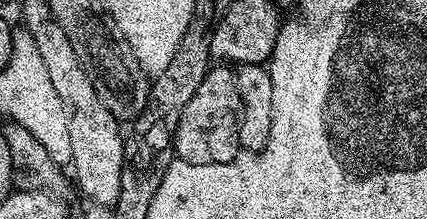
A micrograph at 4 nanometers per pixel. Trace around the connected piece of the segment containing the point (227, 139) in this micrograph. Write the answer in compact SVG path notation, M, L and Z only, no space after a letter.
M224 65L213 66L206 73L202 85L198 85L198 93L190 97L190 105L182 109L182 121L178 121L176 130L175 158L185 159L194 165L229 163L238 155L236 130L239 124L240 94L235 70Z

